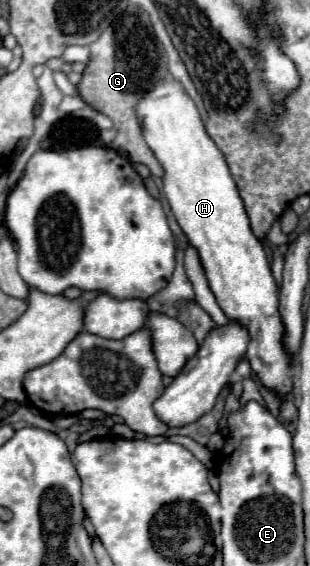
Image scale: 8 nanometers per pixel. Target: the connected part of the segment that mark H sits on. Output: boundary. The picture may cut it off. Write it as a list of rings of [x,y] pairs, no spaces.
[[[160,80],[140,98],[136,116],[142,124],[148,148],[164,168],[162,190],[188,242],[198,248],[206,278],[220,308],[230,320],[244,324],[250,332],[252,342],[246,356],[252,370],[266,388],[280,396],[286,394],[294,384],[294,364],[282,346],[284,324],[278,314],[278,288],[262,242],[252,234],[228,164],[212,138],[208,138],[194,100],[178,80]]]

